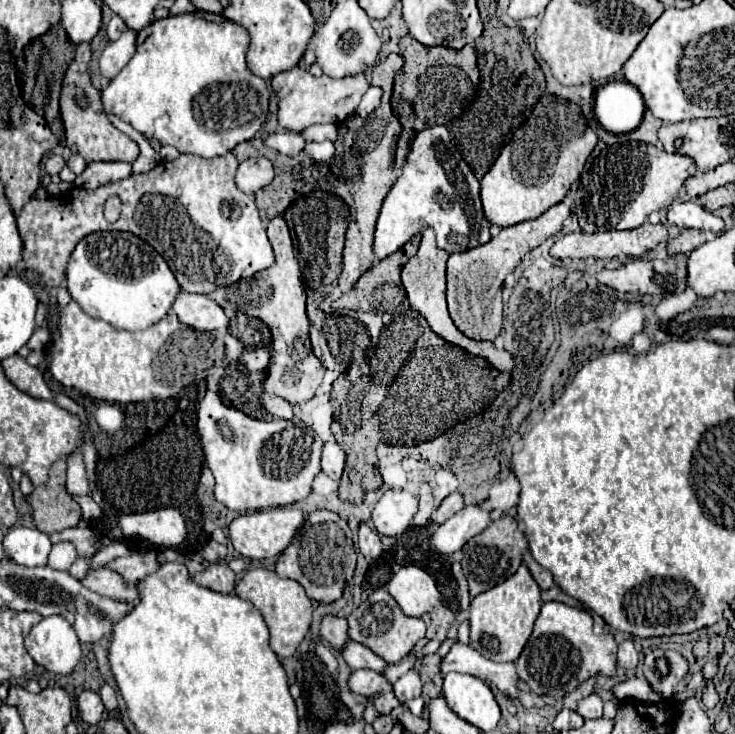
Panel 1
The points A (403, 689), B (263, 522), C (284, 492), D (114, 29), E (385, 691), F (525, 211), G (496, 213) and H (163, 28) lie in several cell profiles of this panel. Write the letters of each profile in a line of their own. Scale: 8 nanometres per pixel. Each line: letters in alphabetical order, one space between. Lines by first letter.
A
B
C
D
E
F G
H

